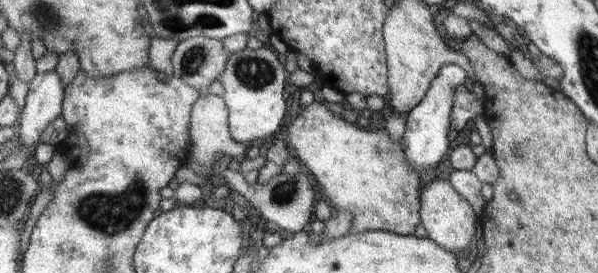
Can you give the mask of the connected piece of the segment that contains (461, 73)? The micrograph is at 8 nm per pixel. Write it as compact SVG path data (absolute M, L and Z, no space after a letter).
M445 64L437 72L431 82L425 97L411 108L408 113L404 134L405 157L407 165L419 173L419 177L428 180L432 177L435 165L439 165L443 156L449 152L449 130L451 125L451 112L454 104L456 89L467 81L467 72L457 64Z

